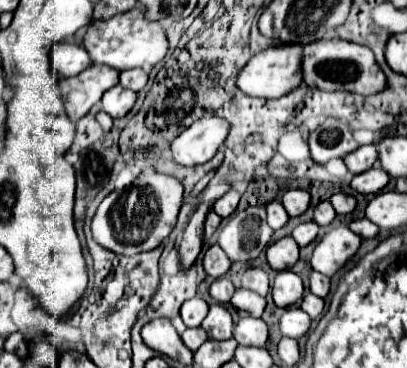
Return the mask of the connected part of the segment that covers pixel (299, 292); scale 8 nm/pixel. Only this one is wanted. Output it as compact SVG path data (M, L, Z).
M283 270L275 278L271 294L279 308L289 308L303 296L303 282L291 270Z

